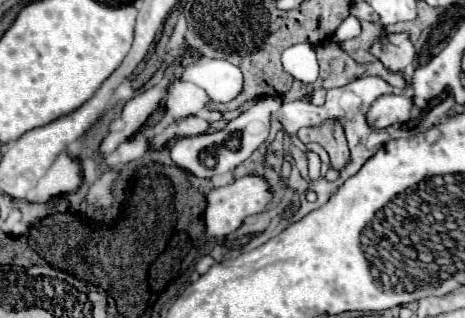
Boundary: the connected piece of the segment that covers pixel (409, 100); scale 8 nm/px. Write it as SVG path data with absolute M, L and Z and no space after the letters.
M405 93L383 95L369 109L369 125L381 129L381 127L389 127L395 123L407 123L411 119L413 107L415 107L413 97Z

